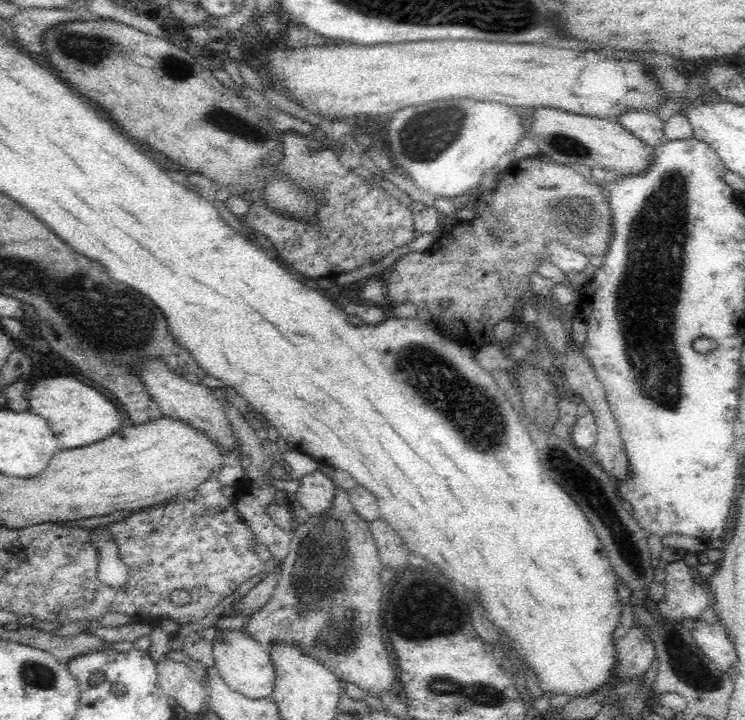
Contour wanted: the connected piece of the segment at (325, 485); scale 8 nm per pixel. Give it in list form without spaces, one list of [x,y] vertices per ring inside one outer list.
[[[320,469],[304,475],[293,499],[306,510],[308,514],[322,514],[330,507],[334,498],[335,484],[324,475]]]

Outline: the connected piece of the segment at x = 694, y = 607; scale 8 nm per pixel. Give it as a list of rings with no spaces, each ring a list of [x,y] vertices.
[[[683,559],[668,563],[664,570],[664,599],[658,603],[658,613],[664,619],[682,621],[684,618],[698,619],[702,612],[713,605],[713,596],[692,580],[690,568]]]

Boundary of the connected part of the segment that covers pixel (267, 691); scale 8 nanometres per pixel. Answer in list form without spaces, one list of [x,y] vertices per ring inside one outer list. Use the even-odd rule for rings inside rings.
[[[242,630],[216,632],[212,653],[214,653],[218,673],[232,690],[243,694],[247,700],[253,701],[268,699],[272,694],[276,674],[272,657],[267,647],[254,641],[254,638],[248,637],[248,633]]]

